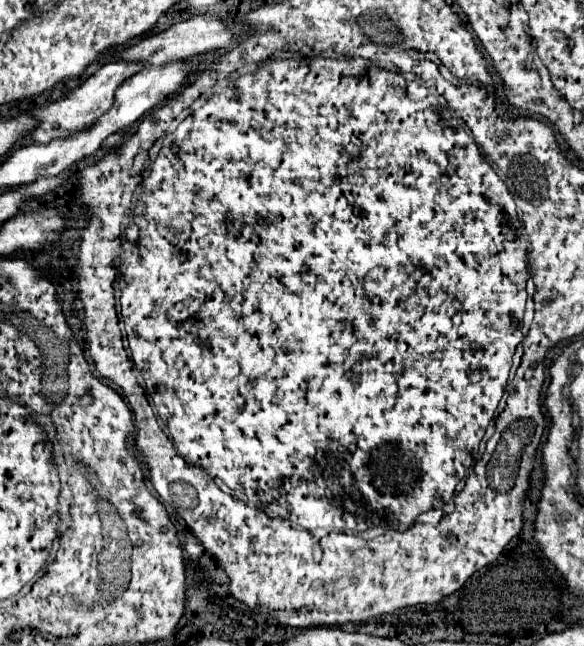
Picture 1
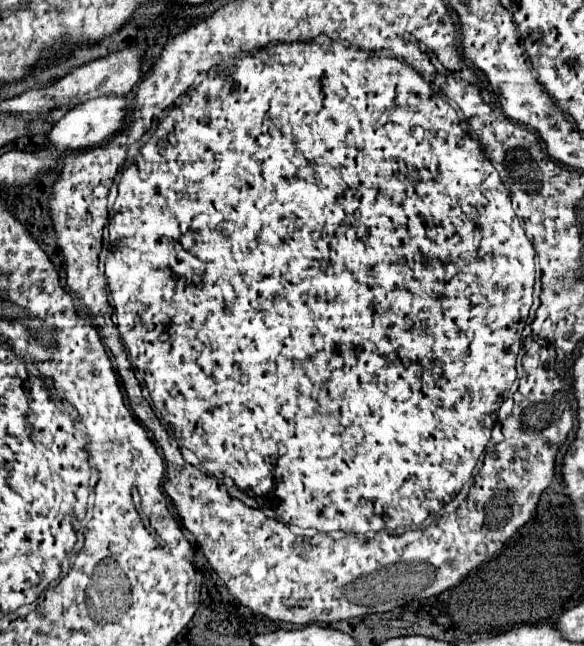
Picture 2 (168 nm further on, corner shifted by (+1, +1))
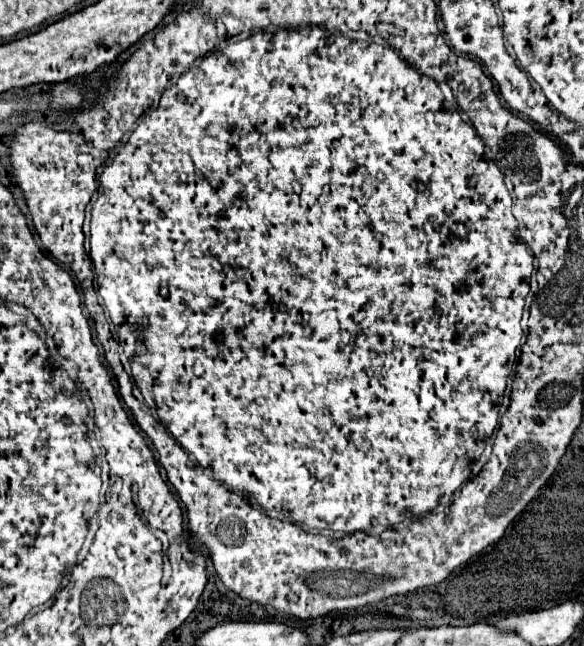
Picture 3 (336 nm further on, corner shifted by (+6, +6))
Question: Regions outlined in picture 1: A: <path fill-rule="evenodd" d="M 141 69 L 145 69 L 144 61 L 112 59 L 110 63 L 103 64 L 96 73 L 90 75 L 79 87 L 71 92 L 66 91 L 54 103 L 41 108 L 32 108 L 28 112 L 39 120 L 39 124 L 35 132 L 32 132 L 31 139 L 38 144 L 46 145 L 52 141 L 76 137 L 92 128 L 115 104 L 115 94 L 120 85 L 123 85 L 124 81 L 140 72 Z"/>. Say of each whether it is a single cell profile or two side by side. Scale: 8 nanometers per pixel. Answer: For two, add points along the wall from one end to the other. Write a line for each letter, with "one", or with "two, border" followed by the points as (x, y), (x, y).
A: one

